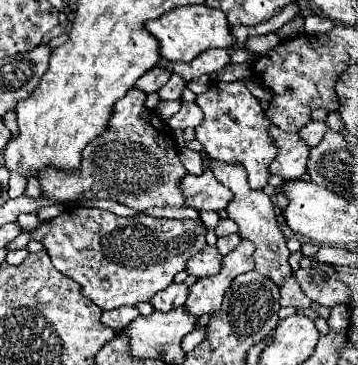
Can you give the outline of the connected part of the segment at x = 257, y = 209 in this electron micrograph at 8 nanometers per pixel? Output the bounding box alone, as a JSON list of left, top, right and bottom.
[209,158,293,286]

